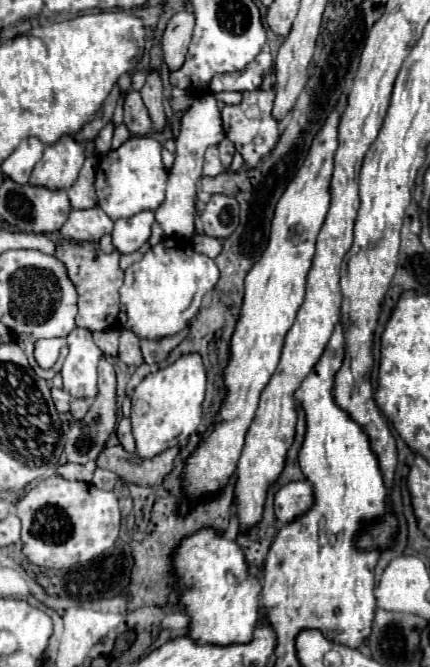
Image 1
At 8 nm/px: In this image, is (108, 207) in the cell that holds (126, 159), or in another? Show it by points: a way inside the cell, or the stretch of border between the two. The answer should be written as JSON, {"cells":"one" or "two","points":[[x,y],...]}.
{"cells":"one","points":[[109,207]]}

